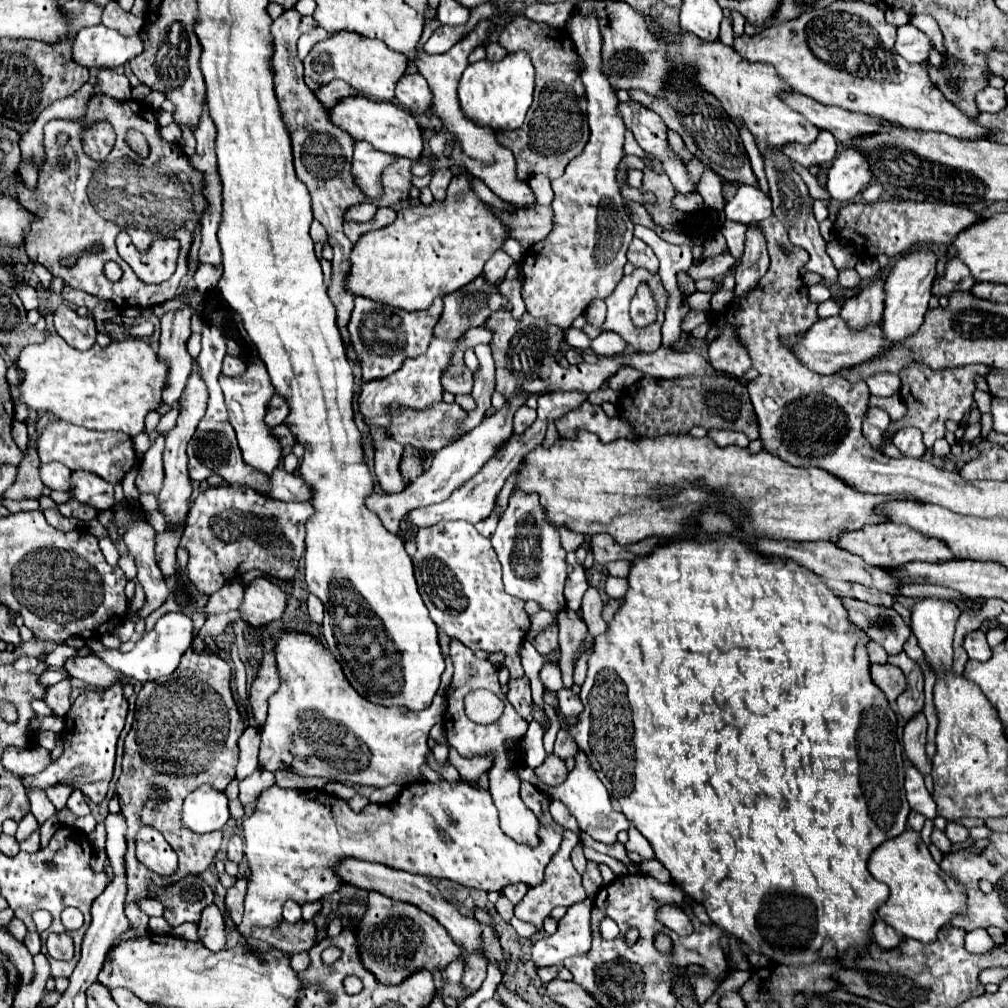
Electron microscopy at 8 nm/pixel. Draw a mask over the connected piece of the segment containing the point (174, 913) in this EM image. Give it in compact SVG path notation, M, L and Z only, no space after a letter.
M190 873L188 877L154 891L154 899L164 905L164 919L176 927L186 921L198 923L202 909L214 901L214 891L200 875Z

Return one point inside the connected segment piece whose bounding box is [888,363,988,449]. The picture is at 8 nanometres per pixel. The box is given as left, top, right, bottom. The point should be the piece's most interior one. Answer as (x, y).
(932, 397)

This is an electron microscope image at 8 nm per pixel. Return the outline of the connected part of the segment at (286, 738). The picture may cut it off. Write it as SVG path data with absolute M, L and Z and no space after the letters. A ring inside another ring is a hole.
M300 629L276 635L276 663L282 683L278 693L274 693L268 701L268 719L262 727L260 751L270 751L266 753L270 767L262 769L288 769L298 775L316 775L348 785L370 787L424 781L420 767L426 765L426 755L430 753L426 741L432 725L444 718L444 695L436 694L432 705L424 711L374 705L356 693L334 655ZM306 713L320 713L328 719L332 733L348 733L348 745L344 745L344 749L328 751L328 757L322 757L318 743L308 737L310 731L306 729Z

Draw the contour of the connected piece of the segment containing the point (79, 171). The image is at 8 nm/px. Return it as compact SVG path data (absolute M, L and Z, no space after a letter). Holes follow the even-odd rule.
M94 95L90 99L90 113L86 123L108 121L116 131L116 143L112 153L104 161L90 159L80 145L80 125L72 121L50 121L44 127L46 165L38 175L38 191L31 192L21 176L15 173L15 190L20 201L32 211L38 221L32 225L26 241L26 253L30 259L42 263L52 275L58 275L72 289L92 293L100 299L112 301L118 307L154 307L178 293L180 283L190 273L188 253L202 213L206 211L204 173L192 167L190 157L178 143L168 143L160 135L160 125L154 111L142 101L116 101L108 95ZM128 129L140 131L150 147L148 157L140 157L124 139ZM68 133L70 143L62 149L56 147L56 135ZM62 157L62 165L60 165ZM140 163L160 175L140 175ZM126 231L136 247L148 247L158 237L176 237L180 241L178 269L174 277L164 283L108 283L104 275L104 263L116 261L116 235ZM94 245L102 245L102 251L92 251ZM76 255L76 263L66 267L60 259Z

